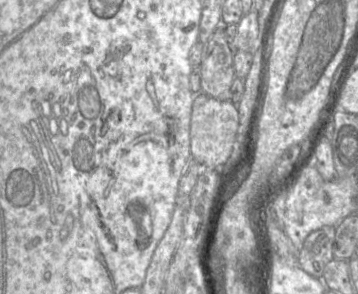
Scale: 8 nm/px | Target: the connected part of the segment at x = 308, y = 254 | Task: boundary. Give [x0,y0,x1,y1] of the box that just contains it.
[298,226,335,278]

